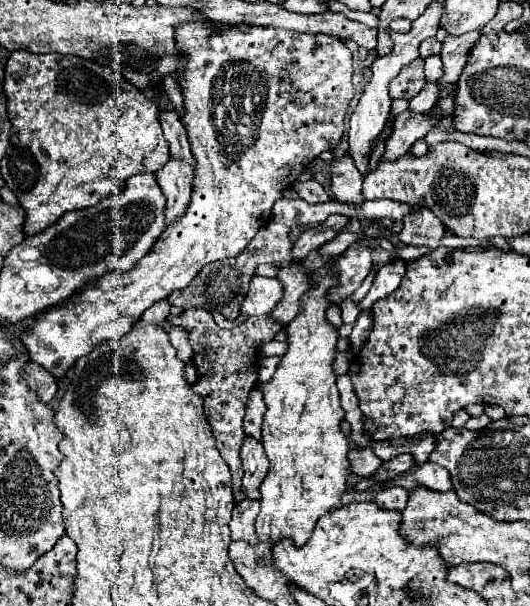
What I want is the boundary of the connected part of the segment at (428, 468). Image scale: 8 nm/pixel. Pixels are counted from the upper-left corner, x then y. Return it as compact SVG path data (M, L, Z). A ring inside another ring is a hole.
M434 462L422 464L422 468L416 474L410 474L406 478L398 478L392 484L400 484L408 492L412 488L416 488L416 486L426 486L426 488L432 488L432 490L438 490L438 492L446 492L446 490L452 488L448 470L438 466L438 464L434 464Z

